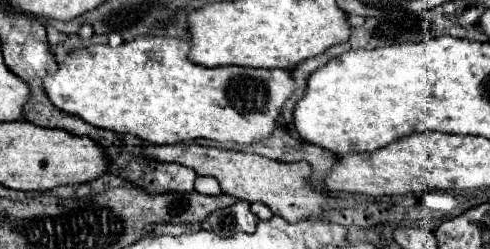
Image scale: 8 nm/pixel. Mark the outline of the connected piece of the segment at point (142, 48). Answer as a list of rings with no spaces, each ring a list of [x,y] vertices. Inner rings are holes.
[[[139,37],[135,41],[129,43],[121,43],[119,47],[109,47],[109,45],[91,45],[91,47],[83,47],[83,49],[75,49],[71,51],[65,61],[59,65],[59,71],[55,75],[45,77],[43,85],[47,91],[47,97],[51,99],[51,103],[71,115],[79,115],[83,121],[101,127],[101,129],[109,129],[115,133],[129,133],[135,135],[147,143],[155,143],[155,145],[167,145],[167,143],[181,143],[181,141],[191,141],[191,139],[213,139],[219,143],[231,141],[231,143],[241,143],[241,145],[251,145],[257,141],[265,141],[271,137],[273,129],[277,127],[279,119],[281,119],[281,109],[285,105],[285,101],[293,95],[295,91],[295,83],[289,71],[285,69],[251,69],[251,67],[201,67],[197,63],[191,63],[187,53],[189,53],[189,39],[171,39],[171,37]]]

